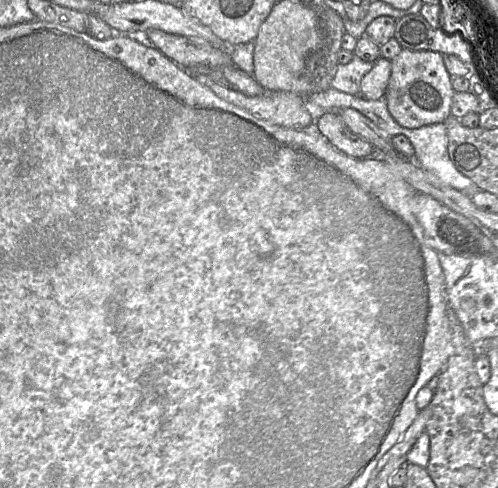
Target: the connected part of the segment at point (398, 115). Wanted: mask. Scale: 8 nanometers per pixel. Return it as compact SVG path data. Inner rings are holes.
M403 48L391 59L391 75L385 98L388 111L401 126L413 129L444 122L451 115L454 93L452 77L445 67L441 53Z

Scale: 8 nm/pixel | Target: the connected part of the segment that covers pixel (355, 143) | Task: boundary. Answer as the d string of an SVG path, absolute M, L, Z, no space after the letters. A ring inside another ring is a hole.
M337 111L315 113L316 127L338 149L355 158L365 158L373 154L374 146L351 132Z

